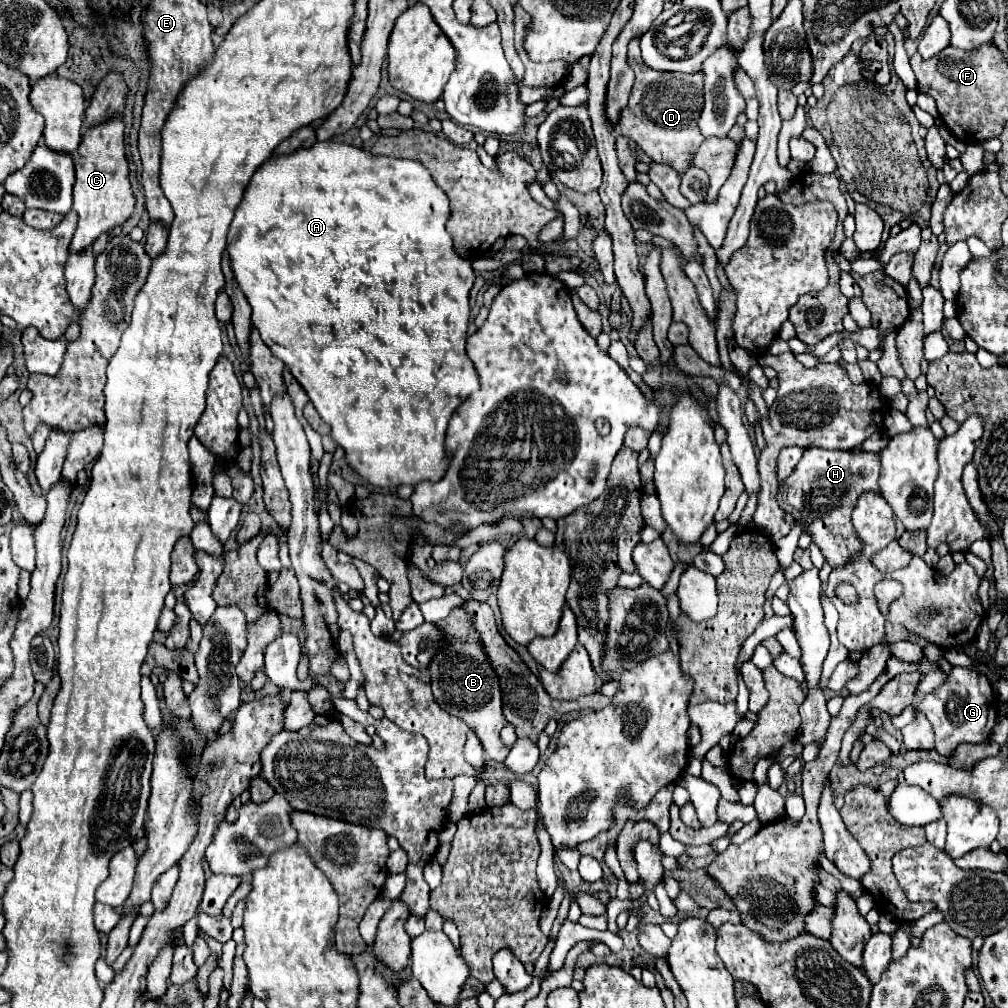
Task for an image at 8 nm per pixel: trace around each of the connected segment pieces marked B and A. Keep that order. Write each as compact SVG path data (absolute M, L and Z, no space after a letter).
M453 608L447 620L437 622L437 626L447 634L451 646L447 650L441 650L439 656L435 656L435 660L431 662L429 672L431 672L433 696L445 712L453 716L461 716L471 728L475 728L485 748L485 761L504 762L509 748L503 744L499 736L505 724L505 716L501 712L501 690L499 690L499 680L483 654L481 640L471 628L469 616L461 608Z
M315 142L309 148L299 148L291 154L271 156L251 178L249 194L239 204L227 237L229 266L235 280L253 308L251 322L295 380L307 392L311 404L317 408L323 422L331 426L333 440L345 448L347 462L371 484L379 488L397 488L401 484L415 486L421 480L439 480L447 468L445 456L445 430L453 410L475 390L479 380L475 366L471 364L465 342L469 324L469 290L475 274L471 262L457 256L451 244L451 236L445 230L449 216L449 200L445 192L435 186L431 174L423 164L415 160L399 160L389 156L377 156L343 142Z

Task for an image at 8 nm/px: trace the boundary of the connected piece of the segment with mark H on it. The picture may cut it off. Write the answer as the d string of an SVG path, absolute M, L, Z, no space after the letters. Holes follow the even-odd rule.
M807 448L801 462L793 470L793 474L781 484L801 484L801 488L779 488L785 496L803 496L807 492L807 518L813 520L815 516L815 534L813 542L821 548L823 556L829 560L833 568L845 564L849 554L859 552L859 538L855 536L855 528L851 524L851 512L855 508L855 500L861 492L873 490L877 492L877 478L879 478L879 458L877 454L851 454L843 450L821 450L821 448ZM815 496L815 514L809 498Z

